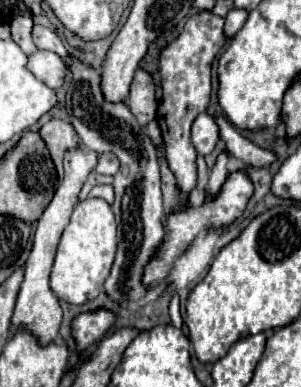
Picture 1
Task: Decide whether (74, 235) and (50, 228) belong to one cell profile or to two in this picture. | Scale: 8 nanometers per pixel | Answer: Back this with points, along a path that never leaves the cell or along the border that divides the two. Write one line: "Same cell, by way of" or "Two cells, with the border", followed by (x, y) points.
Two cells, with the border (60, 301), (55, 296), (53, 290), (51, 290), (50, 275), (59, 240), (65, 228), (69, 225), (75, 206), (80, 201)

